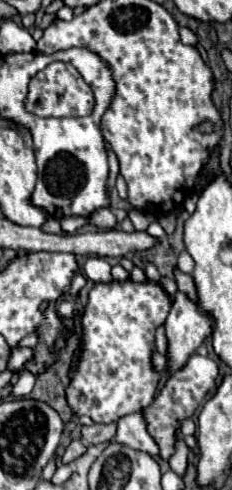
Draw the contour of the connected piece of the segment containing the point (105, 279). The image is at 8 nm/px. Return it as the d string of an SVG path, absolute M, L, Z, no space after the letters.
M89 257L83 271L85 271L85 277L95 283L109 283L111 281L111 265L103 257Z

